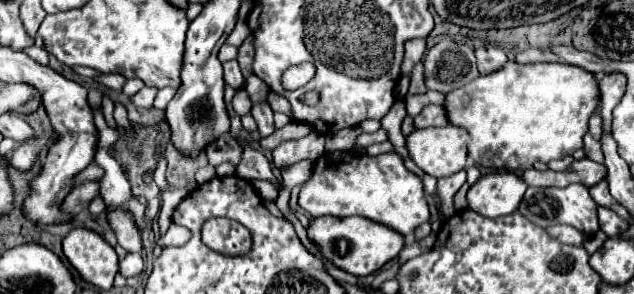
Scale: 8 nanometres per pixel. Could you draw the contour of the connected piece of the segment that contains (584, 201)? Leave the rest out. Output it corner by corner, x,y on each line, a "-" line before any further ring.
581,183
567,185
567,187
529,187
525,191
523,203
519,205
519,211
523,217
527,217
531,223
539,227
551,227
557,223
565,223
575,227
581,233
595,233
599,231
599,221
597,221
597,203
591,199
589,189
583,187

